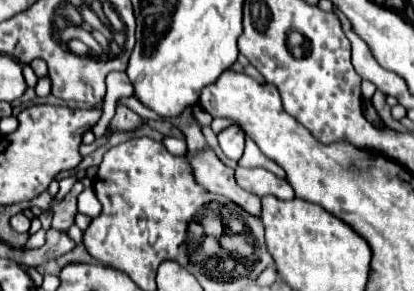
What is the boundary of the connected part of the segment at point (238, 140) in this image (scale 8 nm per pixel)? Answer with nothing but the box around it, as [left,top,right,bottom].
[218,126,244,160]

